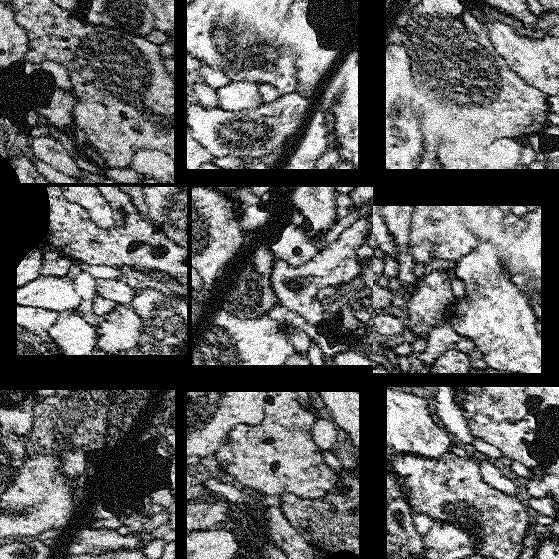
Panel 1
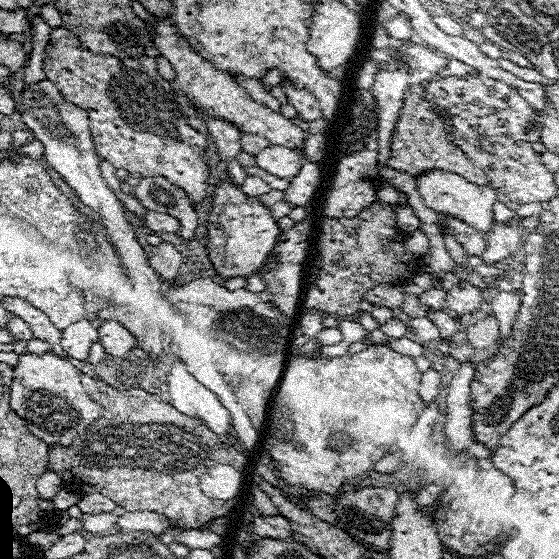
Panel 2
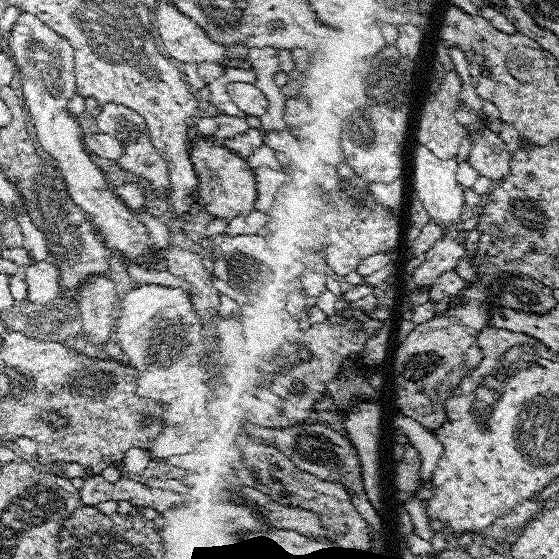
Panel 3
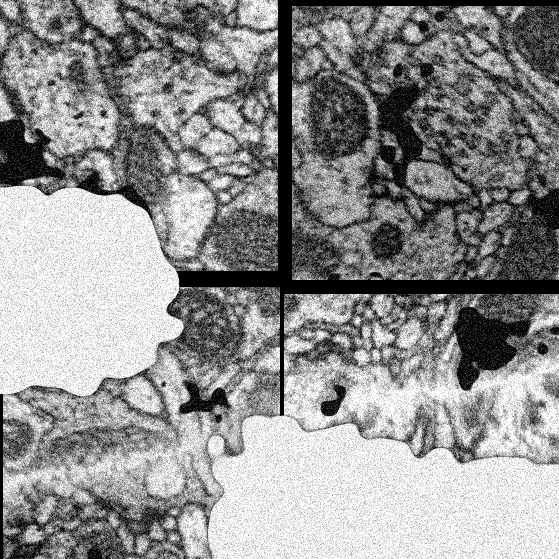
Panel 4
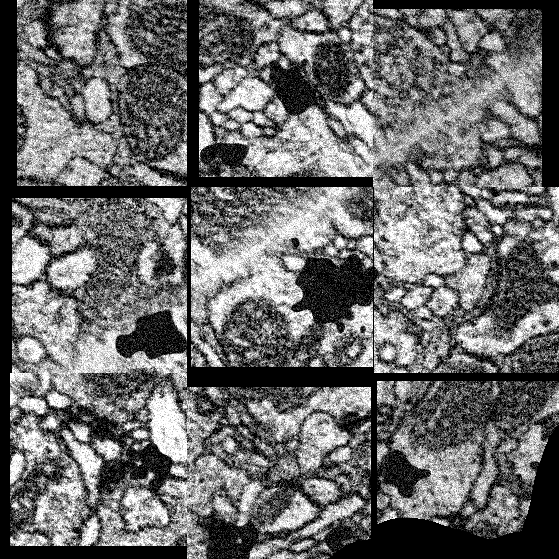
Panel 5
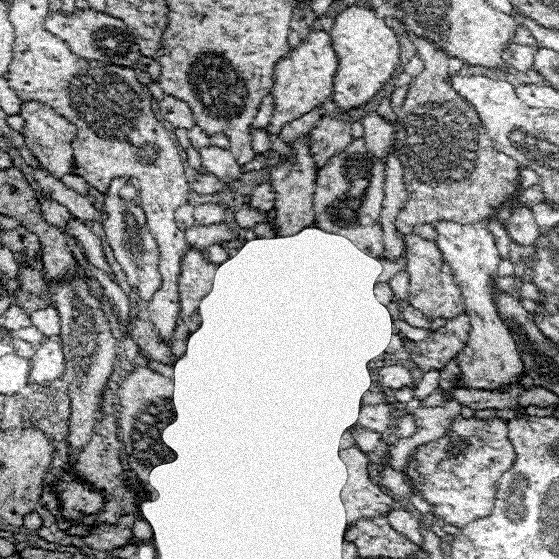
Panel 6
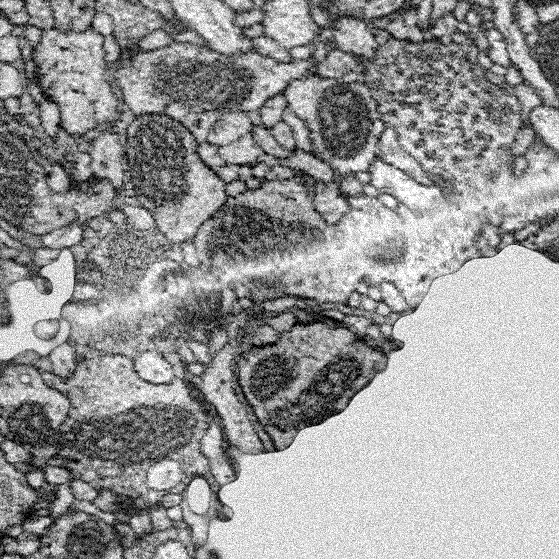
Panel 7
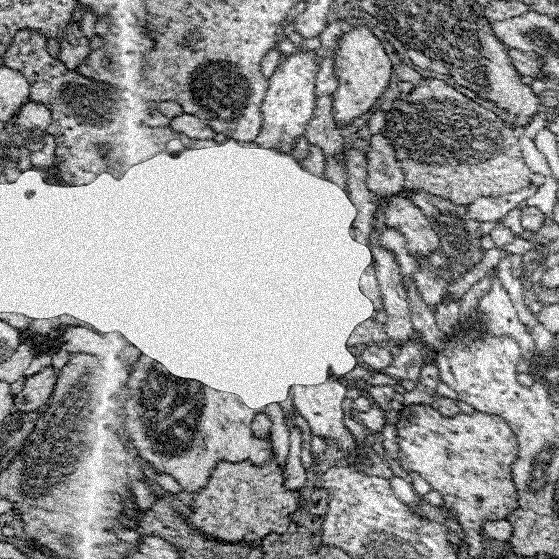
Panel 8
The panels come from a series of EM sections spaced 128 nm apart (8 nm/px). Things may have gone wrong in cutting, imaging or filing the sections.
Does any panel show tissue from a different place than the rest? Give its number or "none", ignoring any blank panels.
none

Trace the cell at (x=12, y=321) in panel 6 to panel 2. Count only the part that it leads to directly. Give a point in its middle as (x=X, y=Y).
(x=149, y=336)

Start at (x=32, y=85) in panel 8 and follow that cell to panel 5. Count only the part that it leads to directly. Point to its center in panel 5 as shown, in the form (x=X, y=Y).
(x=73, y=26)

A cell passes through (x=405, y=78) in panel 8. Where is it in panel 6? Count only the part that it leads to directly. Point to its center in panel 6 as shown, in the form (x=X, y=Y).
(x=416, y=66)

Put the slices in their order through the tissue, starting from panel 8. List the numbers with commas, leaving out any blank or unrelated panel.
8, 1, 6, 3, 2, 4, 7, 5

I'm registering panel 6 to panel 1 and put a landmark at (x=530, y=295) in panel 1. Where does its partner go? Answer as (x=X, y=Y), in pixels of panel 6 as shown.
(x=529, y=365)

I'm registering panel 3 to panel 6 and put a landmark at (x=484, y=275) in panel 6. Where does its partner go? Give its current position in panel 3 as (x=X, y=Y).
(x=449, y=208)

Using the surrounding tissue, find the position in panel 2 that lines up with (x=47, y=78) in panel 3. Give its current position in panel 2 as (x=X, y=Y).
(x=77, y=161)

